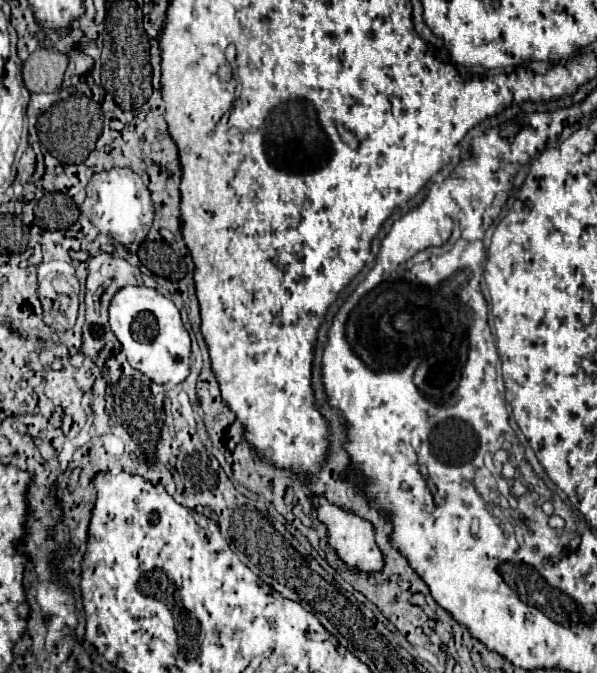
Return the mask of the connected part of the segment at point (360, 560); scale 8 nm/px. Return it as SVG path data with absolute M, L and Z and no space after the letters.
M315 496L313 504L315 504L315 510L317 510L317 518L323 524L327 524L329 544L337 550L337 554L341 556L341 560L345 564L349 564L349 566L353 566L361 572L377 572L377 570L383 568L383 556L381 556L381 550L375 544L373 526L367 520L363 520L363 518L359 518L359 516L355 516L355 514L343 510L343 508L329 504L323 496Z

